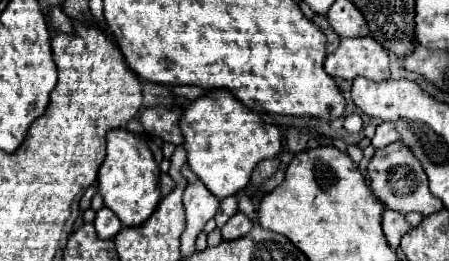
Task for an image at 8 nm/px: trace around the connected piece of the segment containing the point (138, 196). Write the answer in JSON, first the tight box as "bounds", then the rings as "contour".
{"bounds":[98,129,162,227],"contour":[[[124,129],[108,133],[106,159],[98,171],[98,191],[104,197],[104,205],[116,213],[116,217],[126,227],[142,225],[158,207],[162,193],[158,187],[160,169],[148,149],[146,141],[140,135],[134,135]]]}

